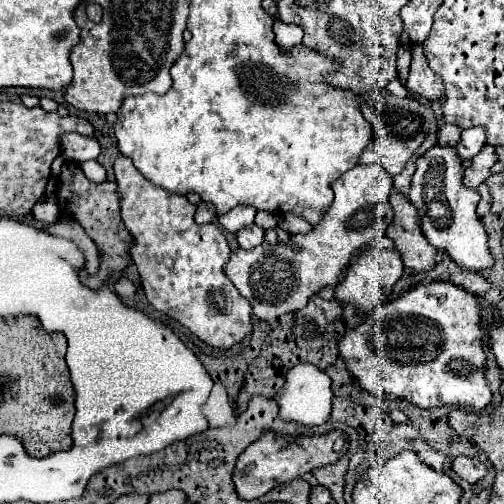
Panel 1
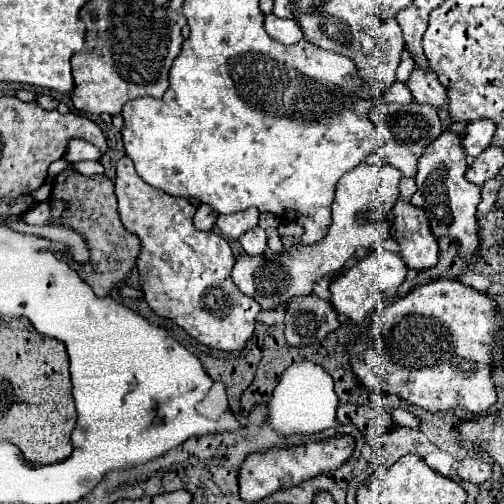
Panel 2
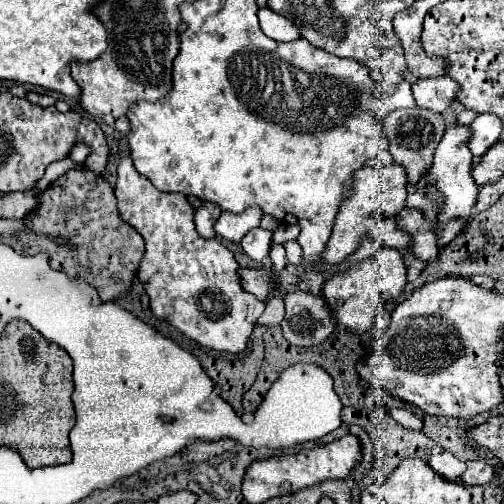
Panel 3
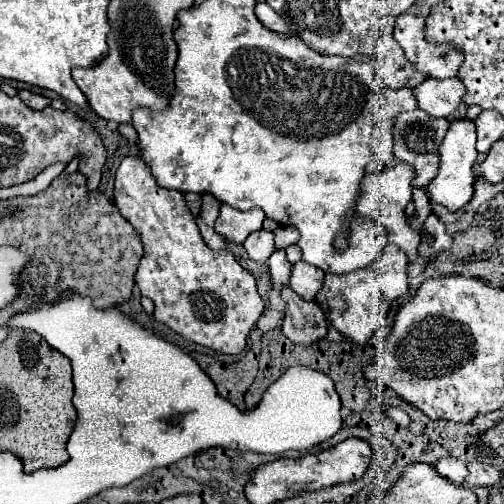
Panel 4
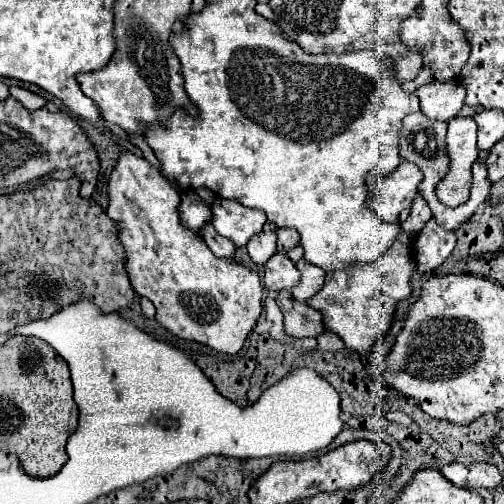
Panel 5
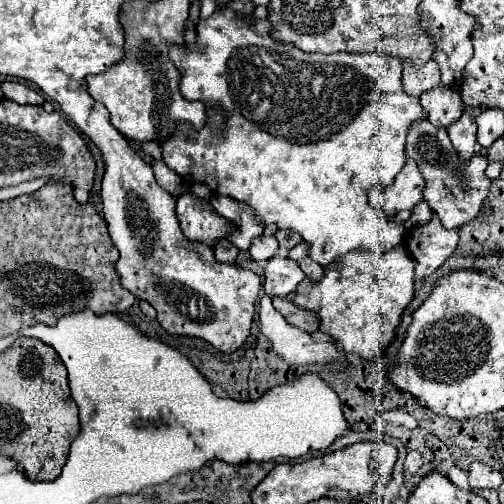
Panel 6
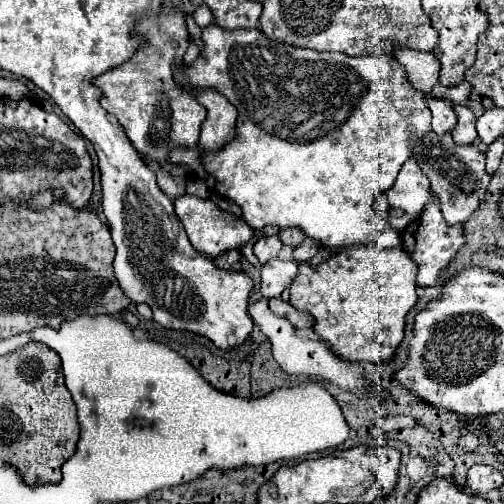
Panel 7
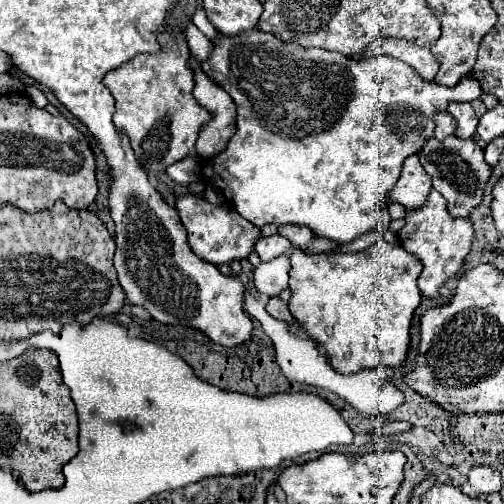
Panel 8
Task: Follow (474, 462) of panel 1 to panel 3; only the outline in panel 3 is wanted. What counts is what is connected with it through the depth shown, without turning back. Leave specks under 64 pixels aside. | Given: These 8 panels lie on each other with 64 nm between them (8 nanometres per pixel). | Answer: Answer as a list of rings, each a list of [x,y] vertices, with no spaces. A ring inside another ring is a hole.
[[[468,460],[466,462],[466,472],[462,474],[462,482],[464,484],[488,484],[492,478],[494,478],[494,468],[486,462],[480,462],[480,460]]]

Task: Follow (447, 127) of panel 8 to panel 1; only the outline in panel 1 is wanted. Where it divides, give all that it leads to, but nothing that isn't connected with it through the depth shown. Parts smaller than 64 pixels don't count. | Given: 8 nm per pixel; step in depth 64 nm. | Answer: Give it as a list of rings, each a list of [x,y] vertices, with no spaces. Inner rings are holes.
[[[412,44],[412,66],[406,78],[406,86],[430,102],[440,100],[444,94],[442,80],[430,70],[428,60],[422,52],[422,44]]]

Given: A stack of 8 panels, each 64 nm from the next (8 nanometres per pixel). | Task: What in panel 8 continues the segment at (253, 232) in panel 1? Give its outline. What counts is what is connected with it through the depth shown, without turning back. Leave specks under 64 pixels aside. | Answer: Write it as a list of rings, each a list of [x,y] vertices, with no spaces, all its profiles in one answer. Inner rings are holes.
[[[274,234],[274,236],[268,236],[268,238],[260,238],[260,240],[256,242],[256,248],[254,248],[254,250],[256,250],[256,254],[260,256],[262,262],[270,262],[270,260],[282,256],[282,252],[284,252],[288,246],[290,246],[290,242],[288,242],[284,236]]]

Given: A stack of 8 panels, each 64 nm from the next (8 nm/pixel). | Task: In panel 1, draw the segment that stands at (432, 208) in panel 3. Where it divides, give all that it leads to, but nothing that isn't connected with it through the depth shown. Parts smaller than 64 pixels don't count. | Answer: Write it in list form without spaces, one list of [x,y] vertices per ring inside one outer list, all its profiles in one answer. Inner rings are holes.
[[[432,146],[416,160],[416,172],[412,176],[408,200],[420,214],[420,228],[426,240],[436,250],[446,252],[458,266],[480,272],[492,268],[494,258],[488,250],[488,234],[476,216],[476,204],[480,196],[462,184],[462,174],[464,168],[456,148]]]

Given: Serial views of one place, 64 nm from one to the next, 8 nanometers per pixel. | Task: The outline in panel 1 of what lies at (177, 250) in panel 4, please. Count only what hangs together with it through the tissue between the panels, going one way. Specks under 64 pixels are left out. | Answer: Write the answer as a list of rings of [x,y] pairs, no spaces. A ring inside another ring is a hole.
[[[119,156],[114,162],[114,176],[118,190],[122,194],[122,218],[128,228],[128,232],[134,238],[134,244],[130,248],[130,256],[138,266],[142,288],[148,298],[148,302],[160,310],[162,314],[178,320],[182,326],[186,326],[192,334],[196,334],[202,342],[214,346],[214,348],[230,348],[238,344],[244,336],[252,332],[252,306],[246,298],[238,294],[232,282],[228,282],[224,274],[224,264],[228,262],[230,246],[226,242],[226,236],[222,228],[214,222],[210,224],[196,224],[194,212],[196,206],[188,202],[186,196],[166,192],[164,188],[152,184],[146,180],[128,157]]]

